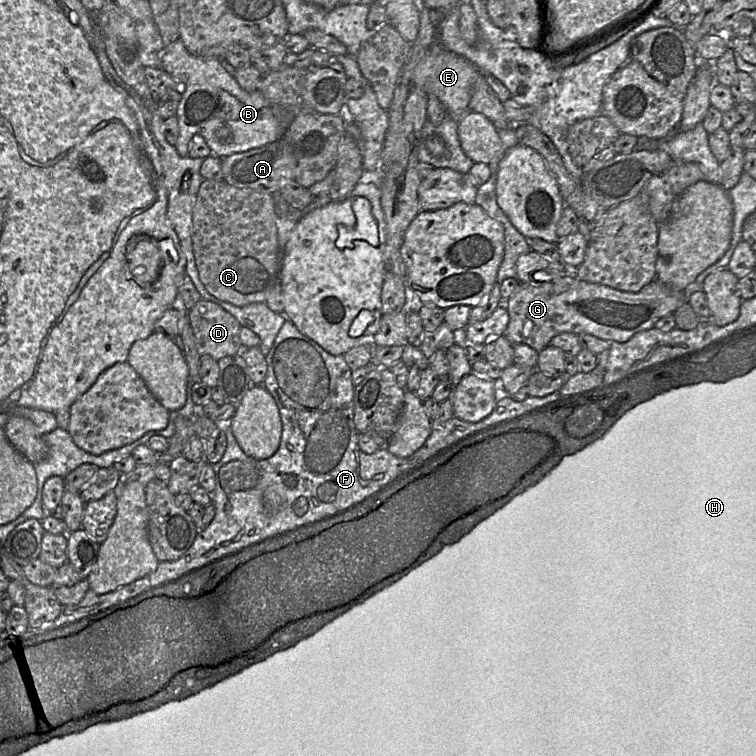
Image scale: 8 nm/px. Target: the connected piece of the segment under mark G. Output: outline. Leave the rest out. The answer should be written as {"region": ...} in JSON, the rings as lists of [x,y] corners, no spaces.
{"region":[[[574,275],[550,276],[546,281],[520,283],[511,296],[503,302],[509,314],[504,336],[512,344],[526,344],[540,352],[550,345],[553,337],[564,332],[589,334],[606,341],[624,343],[634,334],[649,330],[663,316],[673,314],[684,302],[685,291],[676,291],[669,285],[654,279],[638,292],[621,291],[609,286],[577,279]]]}

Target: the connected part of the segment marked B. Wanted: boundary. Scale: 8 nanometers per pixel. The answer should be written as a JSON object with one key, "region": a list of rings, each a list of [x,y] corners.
{"region":[[[180,39],[161,53],[161,68],[177,81],[183,82],[176,113],[179,136],[174,146],[181,157],[188,156],[189,143],[194,135],[203,137],[211,154],[220,159],[276,142],[283,138],[301,108],[307,106],[273,103],[259,91],[242,89],[217,58],[191,54]]]}

